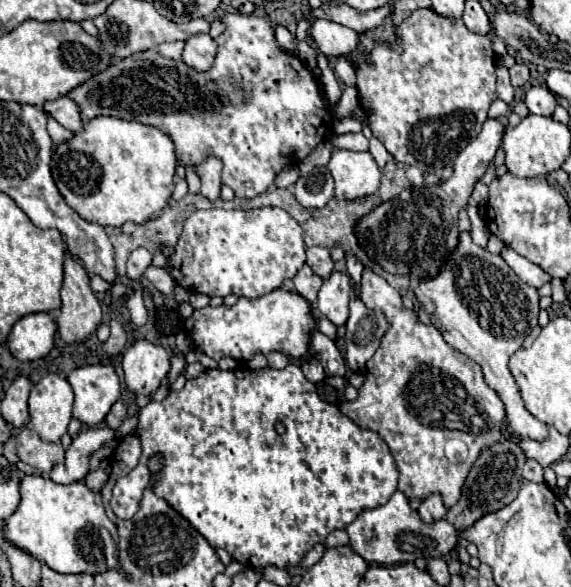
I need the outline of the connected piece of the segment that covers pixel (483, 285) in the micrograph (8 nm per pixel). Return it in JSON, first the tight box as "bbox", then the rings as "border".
{"bbox":[414,231,548,441],"border":[[[464,231],[464,233],[460,233],[456,249],[448,255],[448,259],[440,267],[438,275],[430,277],[430,279],[420,279],[418,285],[414,287],[414,295],[416,295],[416,303],[430,315],[432,325],[442,333],[446,343],[456,347],[460,353],[468,355],[474,363],[478,363],[482,367],[484,381],[498,393],[498,397],[502,399],[502,403],[506,407],[506,419],[508,419],[510,427],[524,439],[544,441],[548,437],[548,425],[538,421],[536,417],[532,417],[528,413],[528,409],[524,407],[524,401],[520,397],[518,385],[516,385],[516,381],[514,381],[514,377],[508,369],[508,359],[522,347],[522,341],[528,337],[528,325],[530,325],[530,333],[538,325],[540,307],[538,307],[536,287],[524,283],[506,265],[506,261],[500,255],[492,255],[486,249],[478,247],[470,239],[470,233]]]}

